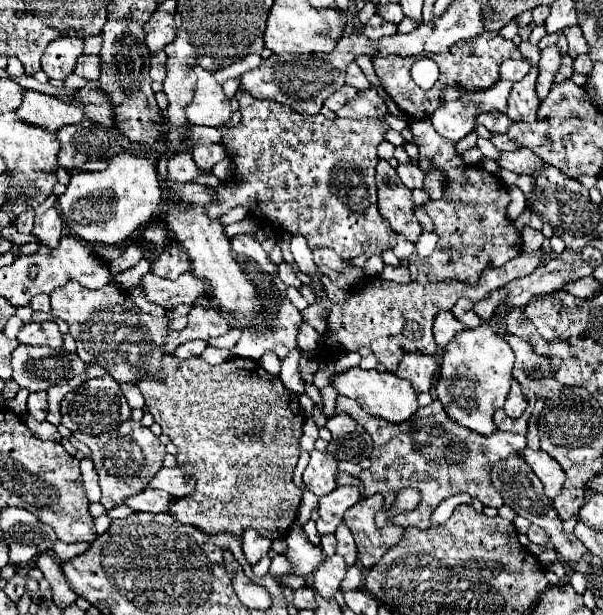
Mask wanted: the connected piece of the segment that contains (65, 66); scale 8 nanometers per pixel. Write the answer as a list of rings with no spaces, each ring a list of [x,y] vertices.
[[[59,37],[51,41],[41,57],[41,69],[49,79],[65,79],[73,73],[77,57],[83,53],[83,39],[79,37]]]

